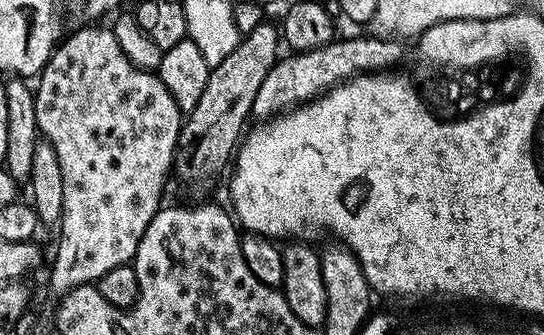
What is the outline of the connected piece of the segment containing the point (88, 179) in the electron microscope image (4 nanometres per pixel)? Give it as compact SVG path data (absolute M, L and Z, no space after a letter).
M91 23L88 29L79 29L71 38L64 40L51 54L47 60L47 66L37 78L35 89L35 102L37 103L37 123L42 140L49 142L53 151L57 151L57 160L61 163L61 179L65 182L65 203L63 204L63 215L57 226L59 232L59 246L55 249L55 262L51 265L51 289L56 295L62 295L73 291L82 285L95 285L103 276L107 275L113 268L122 265L130 265L137 255L137 247L153 219L153 215L159 212L163 197L163 188L167 185L167 173L172 172L175 159L175 149L179 145L179 128L183 125L183 117L179 112L173 95L161 83L161 79L152 70L137 67L121 51L121 43L113 35L110 27L98 29L98 24Z

